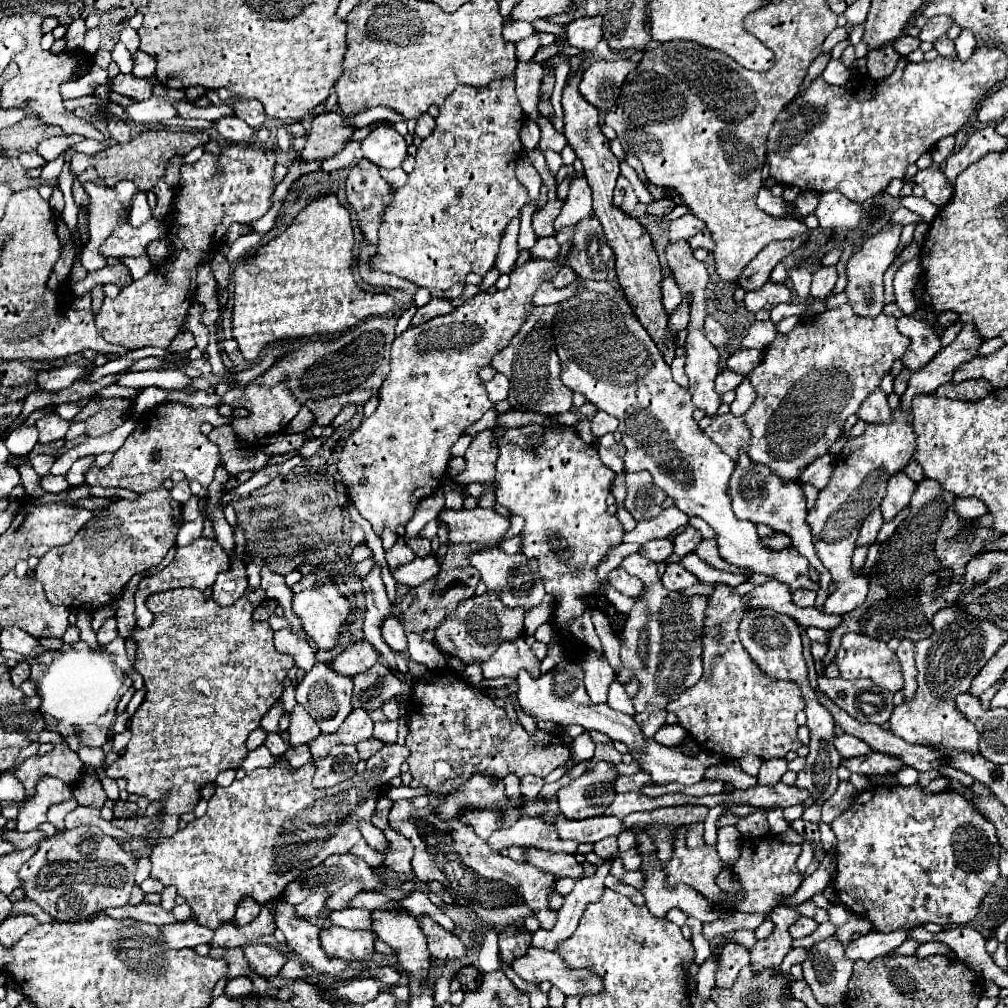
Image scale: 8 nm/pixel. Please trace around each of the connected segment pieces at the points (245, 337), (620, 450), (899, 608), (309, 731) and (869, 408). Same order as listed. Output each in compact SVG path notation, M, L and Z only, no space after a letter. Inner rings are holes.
M327 194L303 208L291 228L287 228L279 238L257 248L249 260L239 262L233 272L233 338L237 340L241 354L247 360L255 360L261 350L275 342L275 338L333 336L369 316L389 312L393 308L391 294L367 294L357 288L351 272L351 250L353 228L349 210L339 204L335 194ZM347 290L353 294L345 294Z
M617 442L617 444L611 446L611 448L601 448L601 446L599 446L597 452L599 452L601 462L603 462L607 468L611 468L613 472L623 472L623 456L625 456L625 448L623 448L621 442Z
M923 478L917 484L909 502L911 514L879 550L867 600L843 616L843 624L833 630L829 650L835 652L835 648L839 648L839 636L843 636L843 632L863 632L883 642L891 638L911 638L917 642L931 636L933 616L959 598L965 564L983 548L983 540L995 538L993 528L973 528L971 522L959 518L955 514L955 498L957 496L943 490L937 480Z
M295 706L295 710L291 712L291 726L289 726L289 742L293 746L299 746L299 744L307 744L309 740L313 740L315 736L321 734L319 726L315 724L315 720L309 716L309 712L303 708L303 706Z
M875 390L867 396L867 400L859 406L857 412L859 420L867 422L867 424L883 424L887 420L891 420L891 408L887 404L887 394L883 390Z

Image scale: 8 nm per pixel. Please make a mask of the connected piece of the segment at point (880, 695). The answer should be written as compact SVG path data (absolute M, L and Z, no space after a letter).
M815 662L817 670L817 686L823 694L827 694L841 710L845 710L851 718L867 724L885 724L895 708L893 694L871 680L843 680L843 678L827 678L821 674L823 664Z

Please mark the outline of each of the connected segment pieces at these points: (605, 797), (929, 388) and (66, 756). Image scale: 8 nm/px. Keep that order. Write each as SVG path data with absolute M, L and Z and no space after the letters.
M599 762L583 776L571 780L557 792L561 812L565 818L593 818L601 816L615 800L615 766L611 762Z
M965 324L961 334L949 346L943 346L925 368L911 374L907 390L901 396L903 408L909 408L913 396L921 392L935 392L941 384L951 382L955 368L971 360L977 354L979 346L981 340L977 338L973 324Z
M59 742L53 746L53 750L45 756L33 756L25 760L13 774L23 782L27 788L27 796L35 792L35 784L41 776L53 776L67 784L73 784L81 778L83 762L79 760L77 752L69 750L65 742Z

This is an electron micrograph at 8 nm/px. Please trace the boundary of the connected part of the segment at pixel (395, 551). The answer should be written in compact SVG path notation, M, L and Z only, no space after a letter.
M397 538L397 542L393 544L393 548L391 548L389 552L385 552L385 560L387 560L387 564L389 564L389 570L399 568L399 566L411 562L413 558L415 558L413 550L411 550L401 538Z

